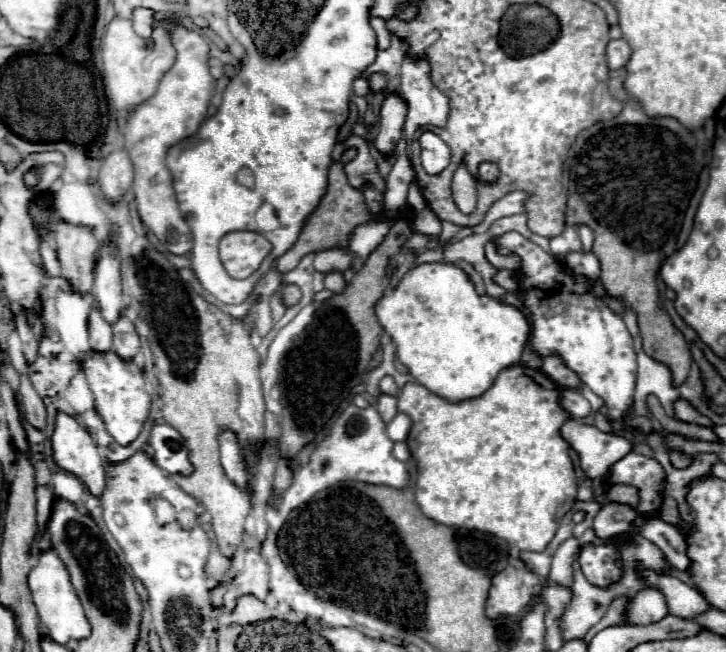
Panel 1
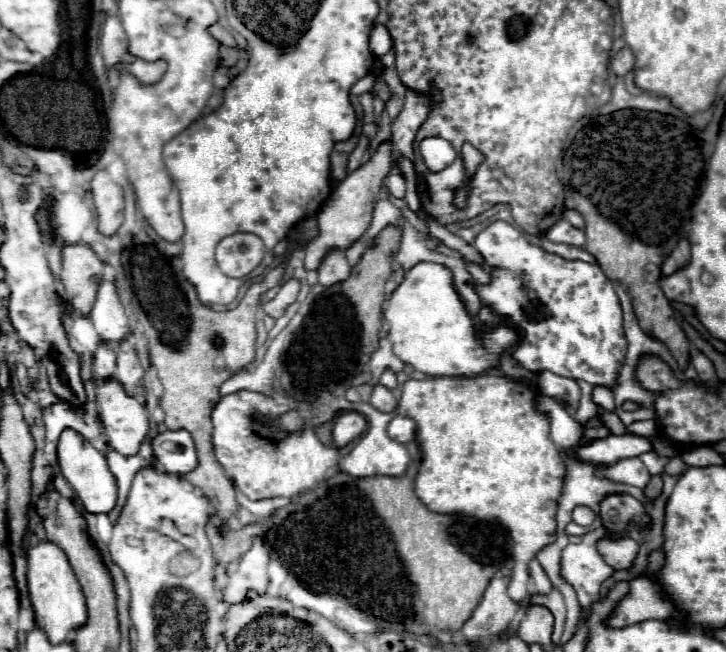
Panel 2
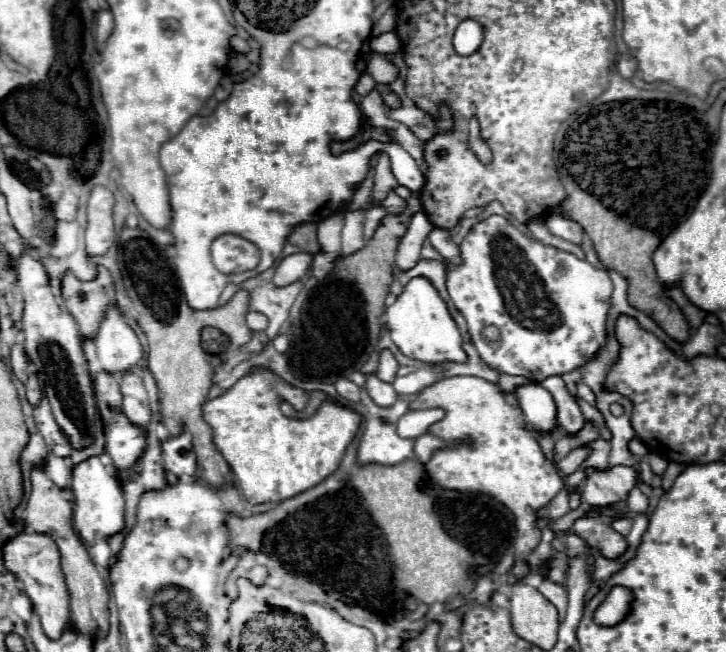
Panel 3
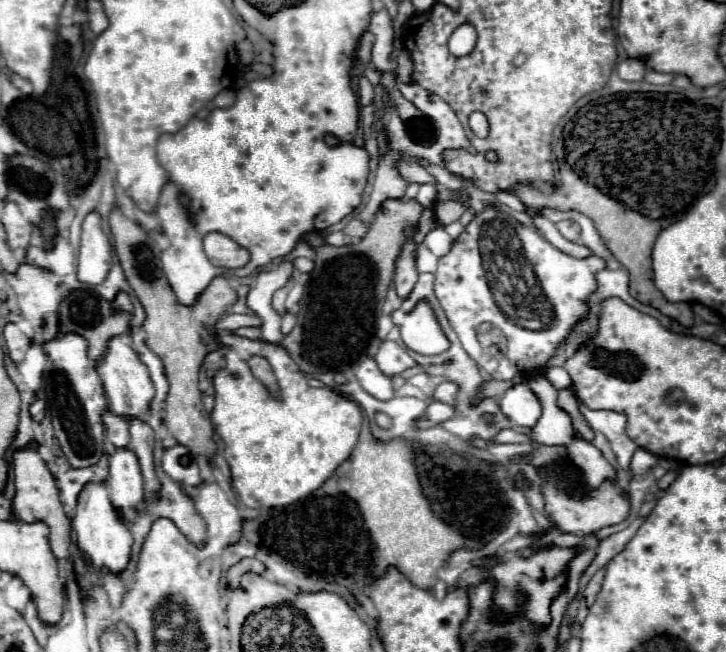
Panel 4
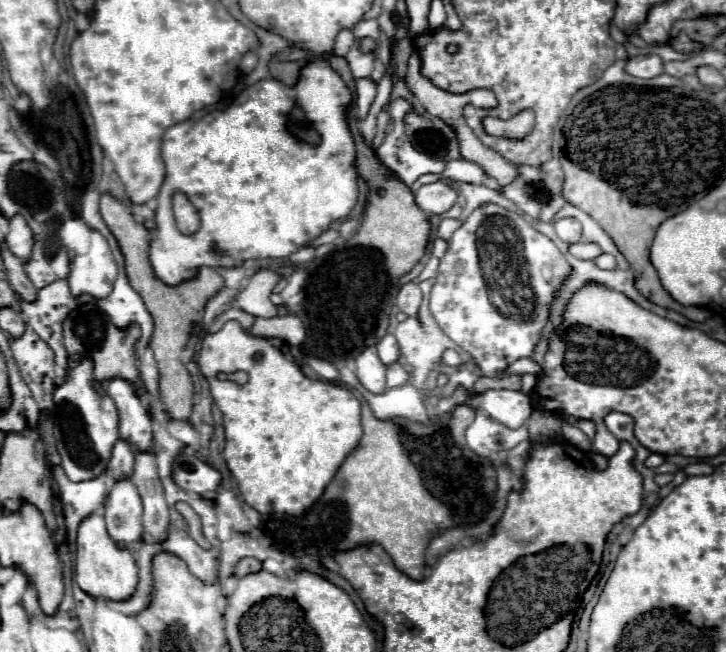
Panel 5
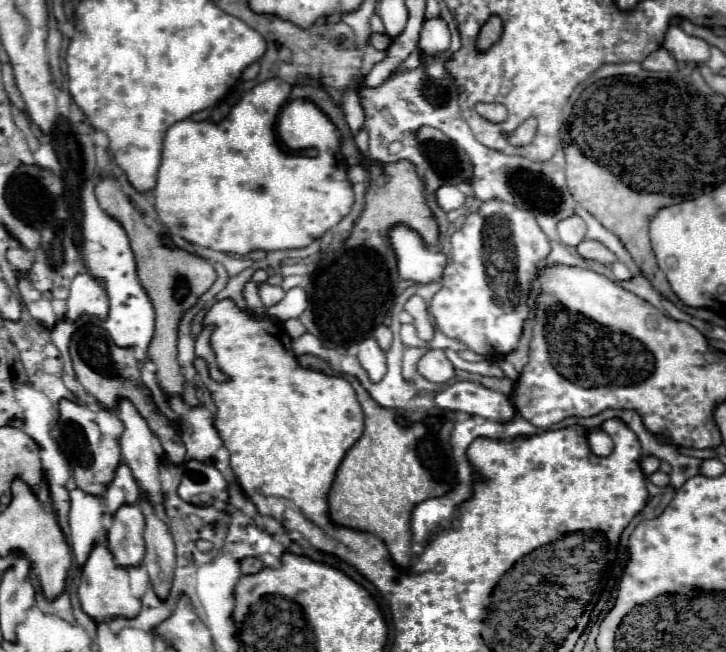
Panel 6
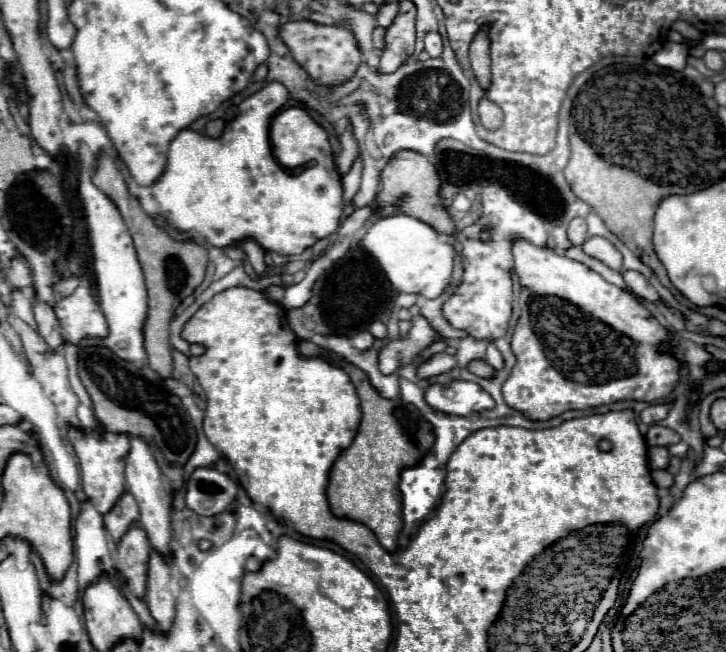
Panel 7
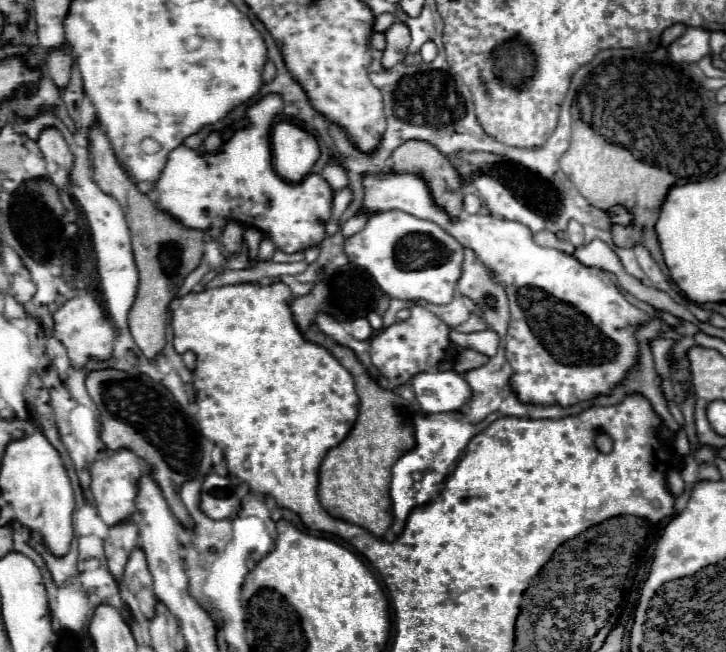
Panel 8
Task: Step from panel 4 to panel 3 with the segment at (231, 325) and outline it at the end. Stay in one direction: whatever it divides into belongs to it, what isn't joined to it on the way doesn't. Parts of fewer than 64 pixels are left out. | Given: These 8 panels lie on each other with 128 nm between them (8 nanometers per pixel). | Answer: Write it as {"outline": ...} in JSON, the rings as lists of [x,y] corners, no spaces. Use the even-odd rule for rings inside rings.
{"outline":[[[248,312],[246,322],[248,322],[248,326],[252,330],[258,330],[258,332],[262,332],[262,330],[268,328],[268,318],[262,312]]]}

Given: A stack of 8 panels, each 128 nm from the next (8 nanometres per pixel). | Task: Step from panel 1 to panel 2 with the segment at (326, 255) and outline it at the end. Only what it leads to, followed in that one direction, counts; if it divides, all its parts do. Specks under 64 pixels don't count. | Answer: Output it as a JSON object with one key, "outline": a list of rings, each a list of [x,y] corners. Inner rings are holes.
{"outline":[[[390,140],[382,142],[378,146],[378,150],[372,154],[372,158],[362,164],[358,170],[354,170],[352,174],[348,174],[332,192],[332,198],[328,200],[328,204],[322,208],[322,212],[318,214],[318,226],[320,226],[320,234],[318,238],[310,240],[306,244],[306,258],[304,258],[304,266],[306,270],[318,270],[324,256],[332,250],[348,250],[356,240],[362,238],[362,234],[368,230],[370,222],[372,222],[372,212],[376,206],[376,200],[380,196],[380,186],[382,180],[392,172],[398,170],[402,172],[408,192],[406,192],[406,204],[410,210],[420,212],[420,200],[418,200],[418,192],[416,192],[416,174],[414,174],[414,166],[410,160],[406,158],[394,158],[392,154],[392,144]]]}

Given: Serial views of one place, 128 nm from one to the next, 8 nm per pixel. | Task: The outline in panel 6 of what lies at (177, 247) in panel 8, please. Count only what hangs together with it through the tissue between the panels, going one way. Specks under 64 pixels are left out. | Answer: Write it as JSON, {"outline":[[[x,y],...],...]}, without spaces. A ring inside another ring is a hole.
{"outline":[[[102,178],[96,184],[96,196],[98,196],[100,208],[108,216],[114,216],[114,220],[118,220],[122,224],[122,228],[126,228],[126,234],[130,238],[130,246],[134,252],[136,268],[138,268],[138,280],[142,280],[142,288],[146,288],[146,294],[150,296],[150,302],[152,302],[154,312],[156,312],[156,332],[154,332],[154,338],[150,342],[148,356],[158,368],[156,370],[158,384],[160,384],[164,394],[182,396],[184,376],[182,376],[182,370],[178,364],[178,346],[176,346],[180,318],[216,282],[216,270],[196,254],[190,254],[182,248],[166,248],[162,238],[158,234],[154,234],[144,224],[142,214],[136,212],[136,208],[122,194],[120,184],[114,178]]]}

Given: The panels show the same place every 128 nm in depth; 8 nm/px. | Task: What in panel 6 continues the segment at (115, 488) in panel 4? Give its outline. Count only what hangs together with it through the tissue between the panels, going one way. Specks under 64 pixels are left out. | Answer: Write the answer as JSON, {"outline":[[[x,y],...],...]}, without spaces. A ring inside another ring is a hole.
{"outline":[[[122,504],[106,520],[106,544],[120,566],[140,564],[144,558],[144,514],[138,504]]]}

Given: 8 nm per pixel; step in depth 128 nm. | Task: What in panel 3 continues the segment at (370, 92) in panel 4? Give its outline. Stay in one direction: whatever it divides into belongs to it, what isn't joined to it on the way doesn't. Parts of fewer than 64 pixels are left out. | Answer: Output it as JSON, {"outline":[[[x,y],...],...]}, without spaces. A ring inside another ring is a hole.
{"outline":[[[362,74],[360,76],[360,80],[358,80],[358,84],[356,84],[356,92],[360,94],[360,96],[366,96],[372,88],[374,88],[374,78],[370,76],[370,74]]]}

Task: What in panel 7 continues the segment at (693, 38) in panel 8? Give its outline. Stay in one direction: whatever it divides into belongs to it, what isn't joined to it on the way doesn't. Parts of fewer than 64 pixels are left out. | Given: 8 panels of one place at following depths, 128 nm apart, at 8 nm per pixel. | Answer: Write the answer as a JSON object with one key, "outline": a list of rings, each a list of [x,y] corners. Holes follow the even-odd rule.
{"outline":[[[666,42],[654,56],[654,64],[670,70],[684,70],[688,58],[688,46],[686,44],[676,44],[676,42]]]}

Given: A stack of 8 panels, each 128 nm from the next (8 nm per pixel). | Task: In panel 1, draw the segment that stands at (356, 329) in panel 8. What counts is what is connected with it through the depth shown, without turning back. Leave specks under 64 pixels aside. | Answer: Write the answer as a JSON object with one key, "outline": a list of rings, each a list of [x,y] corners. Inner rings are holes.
{"outline":[[[380,394],[380,398],[378,398],[378,404],[376,404],[376,408],[378,408],[378,412],[380,412],[380,416],[382,416],[382,420],[386,420],[386,422],[390,422],[396,414],[398,414],[398,408],[396,408],[396,396],[388,396],[388,394]]]}

